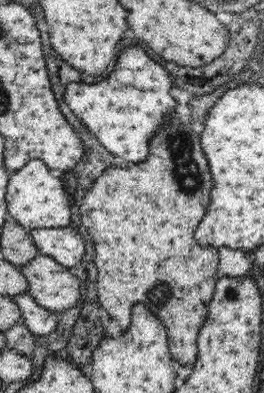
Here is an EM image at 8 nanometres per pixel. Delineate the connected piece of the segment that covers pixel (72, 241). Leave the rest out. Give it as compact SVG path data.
M70 225L27 232L41 255L52 257L57 263L73 270L80 264L85 253L85 241L88 240L84 233L79 233Z

